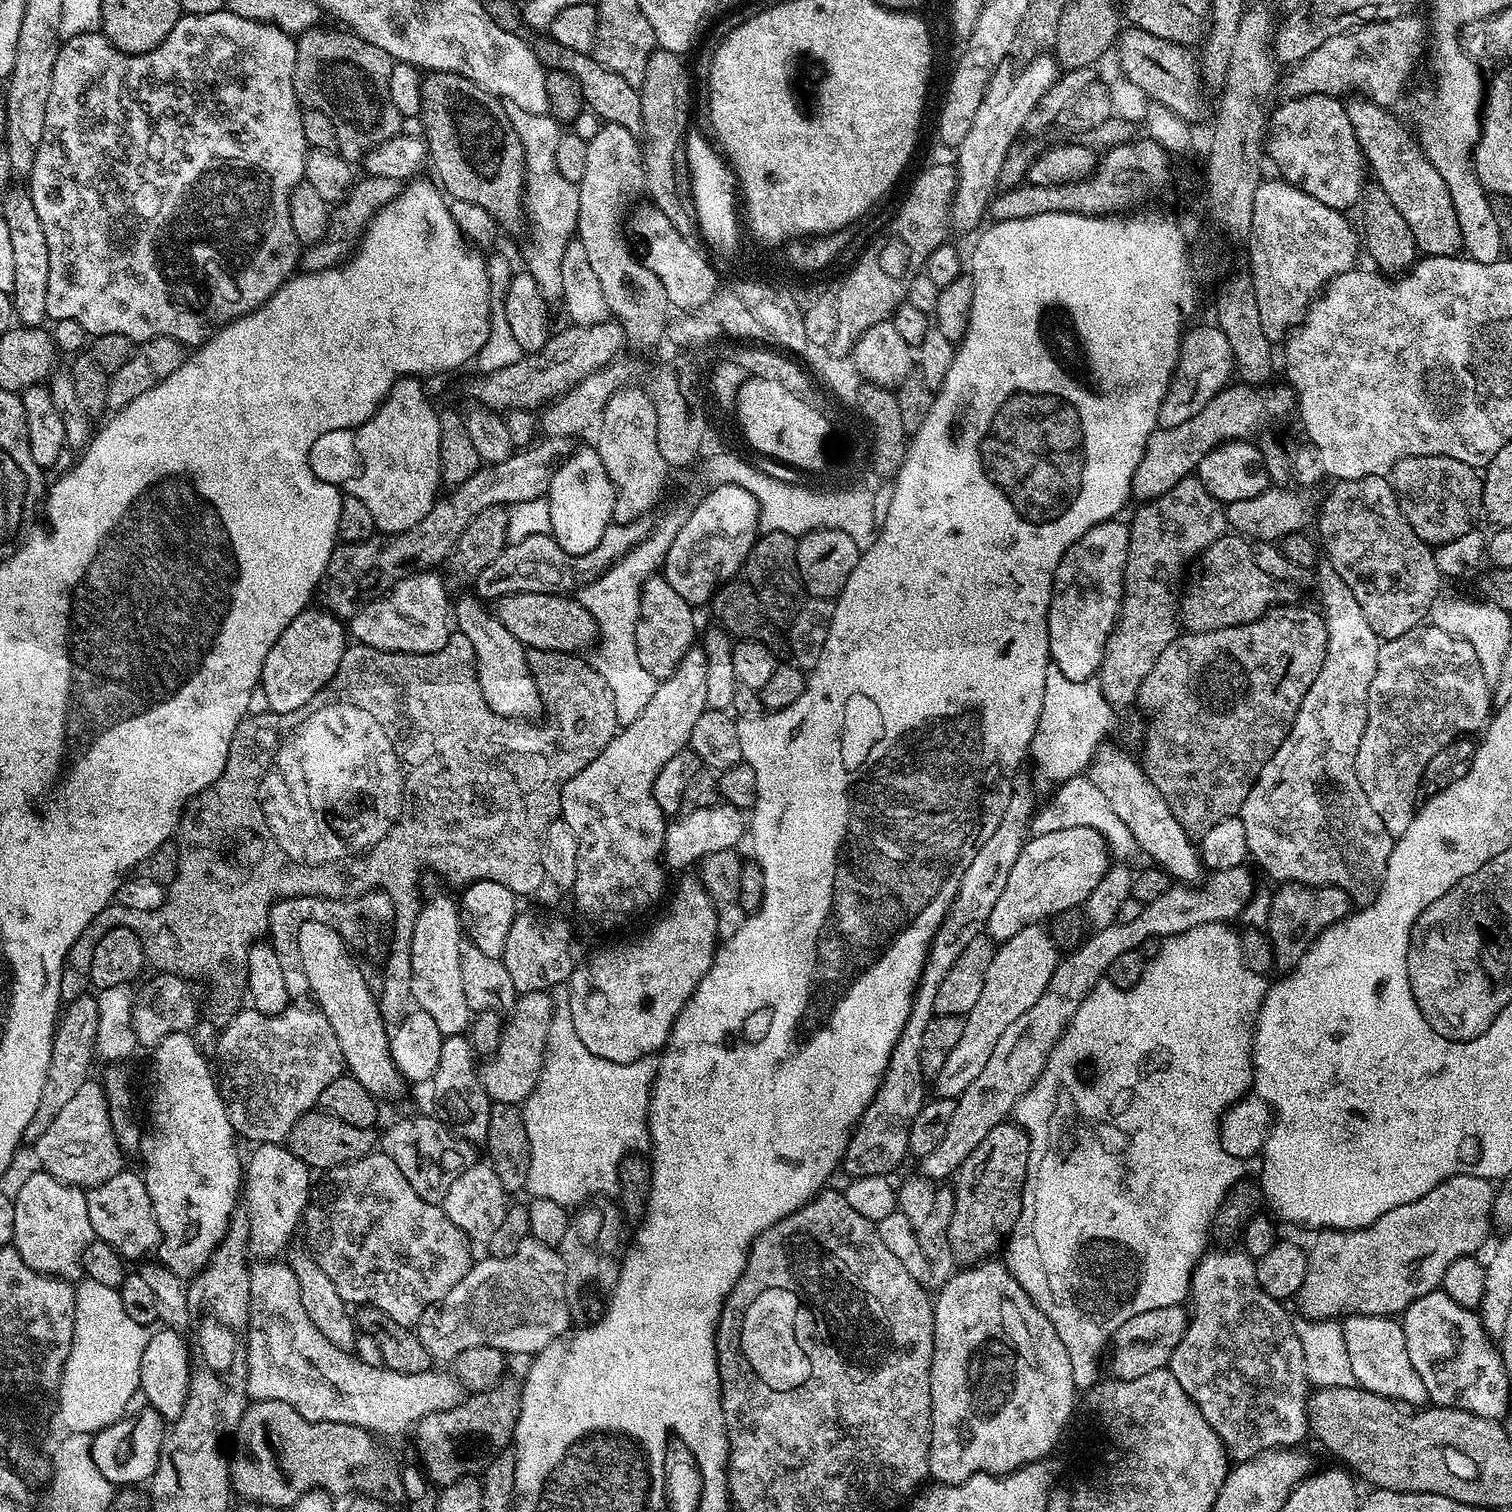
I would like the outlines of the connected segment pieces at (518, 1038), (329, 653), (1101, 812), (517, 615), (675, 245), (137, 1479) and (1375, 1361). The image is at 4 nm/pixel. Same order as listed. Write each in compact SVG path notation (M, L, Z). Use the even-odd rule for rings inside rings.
M525 992L517 995L516 1005L503 1021L498 1050L479 1065L478 1075L488 1099L498 1104L523 1105L544 1065L544 1047L552 1021L554 1000L548 992Z
M309 606L296 615L290 626L282 630L274 646L270 646L270 654L266 654L259 687L268 703L265 705L273 712L298 710L298 706L306 706L306 702L316 699L316 695L334 678L342 662L346 647L345 625L344 628L340 625L343 624L341 617L317 608Z
M1084 774L1075 776L1055 787L1055 792L1040 809L1031 817L1030 828L1035 835L1053 833L1062 829L1088 828L1102 834L1108 844L1109 853L1117 861L1129 860L1128 858L1139 855L1140 849L1130 828L1114 812L1106 795L1100 791Z
M523 592L510 594L495 601L494 615L525 649L546 650L561 654L580 654L583 648L591 649L597 643L596 623L579 599L554 592Z
M655 206L649 207L648 256L645 255L643 261L646 267L654 270L654 274L658 274L658 282L666 286L668 302L673 309L703 309L718 292L716 272L708 265L709 257L704 257L692 243L689 237L678 234L678 230L670 226L666 214L659 212Z
M151 1410L135 1413L132 1420L136 1421L127 1420L111 1428L103 1428L91 1437L92 1456L94 1465L101 1471L102 1478L108 1479L112 1485L140 1486L151 1481L158 1466L160 1448L166 1435L166 1421L164 1417Z
M1348 1314L1343 1317L1342 1327L1346 1338L1346 1354L1350 1354L1350 1370L1354 1370L1354 1378L1359 1387L1391 1400L1403 1400L1405 1404L1424 1406L1429 1403L1426 1386L1422 1386L1418 1370L1410 1366L1410 1354L1406 1354L1404 1325L1399 1319L1391 1316Z

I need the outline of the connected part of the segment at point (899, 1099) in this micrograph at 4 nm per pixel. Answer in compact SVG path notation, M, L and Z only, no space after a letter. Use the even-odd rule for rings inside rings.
M907 1016L906 1026L902 1028L902 1034L891 1051L879 1090L860 1116L841 1160L841 1169L847 1173L847 1177L856 1179L891 1175L909 1155L910 1126L918 1110L926 1103L926 1077L921 1068L921 1052L922 1037L926 1034L926 1026L931 1020L932 1018Z

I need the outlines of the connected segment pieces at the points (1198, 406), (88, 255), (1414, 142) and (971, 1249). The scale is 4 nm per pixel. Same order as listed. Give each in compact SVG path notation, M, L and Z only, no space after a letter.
M1189 327L1183 333L1180 341L1180 362L1174 373L1174 383L1160 404L1159 427L1173 428L1182 426L1182 422L1190 422L1223 388L1229 387L1233 379L1231 376L1234 376L1232 347L1220 327L1211 327Z
M227 10L197 16L181 15L180 21L176 23L174 30L170 30L168 37L154 50L142 54L130 54L118 50L100 30L69 36L61 43L58 58L54 62L54 78L50 78L50 102L46 102L46 130L42 134L42 146L38 146L38 158L34 158L34 166L30 173L32 205L34 210L38 210L38 222L42 222L42 234L46 234L46 250L50 250L50 282L46 290L46 314L49 321L73 320L93 337L102 334L122 334L134 342L143 342L166 336L177 344L199 346L206 343L213 332L223 328L230 321L253 312L255 308L266 303L290 279L297 271L296 263L299 262L300 252L302 252L302 245L296 241L294 226L290 226L290 194L294 186L298 186L304 179L304 159L310 151L306 138L302 134L302 105L294 90L295 65L296 40L289 33L282 31L277 24L242 18Z
M1363 98L1352 99L1356 100L1349 99L1344 109L1350 118L1350 126L1354 126L1354 138L1358 138L1358 146L1364 151L1364 159L1371 175L1372 172L1376 175L1373 176L1375 183L1386 190L1398 214L1406 218L1406 226L1410 226L1414 234L1417 249L1424 256L1457 255L1464 244L1450 190L1436 167L1429 162L1417 137L1413 133L1411 136L1400 125L1399 118L1385 105Z
M1005 1122L994 1126L994 1130L990 1130L990 1134L986 1134L986 1138L982 1138L982 1142L978 1142L978 1146L974 1146L974 1150L970 1150L970 1154L962 1162L960 1171L954 1176L956 1205L954 1206L954 1218L950 1218L950 1230L948 1231L952 1259L957 1265L978 1264L995 1257L999 1248L1001 1251L1008 1233L1012 1231L1012 1227L1020 1217L1029 1154L1030 1138L1026 1130L1015 1122Z

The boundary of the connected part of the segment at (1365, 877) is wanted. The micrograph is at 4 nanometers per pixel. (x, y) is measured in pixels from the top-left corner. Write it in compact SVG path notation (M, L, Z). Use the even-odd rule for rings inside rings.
M1324 566L1320 572L1320 604L1328 641L1326 642L1326 662L1322 670L1318 670L1318 678L1314 678L1314 686L1306 690L1306 698L1302 698L1302 706L1292 723L1292 729L1288 737L1278 746L1278 750L1265 762L1260 771L1260 776L1254 782L1250 794L1246 794L1246 802L1242 802L1238 813L1242 826L1246 826L1246 846L1248 855L1254 861L1264 867L1264 872L1275 882L1291 882L1293 884L1306 884L1314 888L1341 888L1357 905L1363 906L1372 903L1376 895L1380 893L1380 887L1386 874L1386 866L1390 862L1394 837L1382 826L1382 818L1370 806L1370 798L1366 798L1366 790L1362 790L1362 782L1358 782L1356 773L1356 759L1358 758L1358 742L1362 742L1362 734L1366 730L1366 718L1368 717L1368 699L1370 698L1370 682L1374 682L1374 674L1378 670L1378 650L1381 646L1381 639L1370 630L1366 618L1362 614L1362 606L1350 594L1350 588L1338 578L1333 568Z

